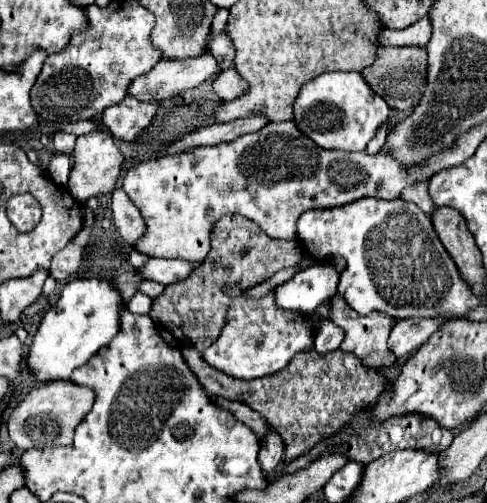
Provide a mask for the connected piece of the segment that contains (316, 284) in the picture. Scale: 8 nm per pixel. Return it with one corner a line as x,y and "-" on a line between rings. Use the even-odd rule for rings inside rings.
320,262
298,272
286,284
276,286
276,304
284,310
314,312
336,294
338,284
340,272
328,262

